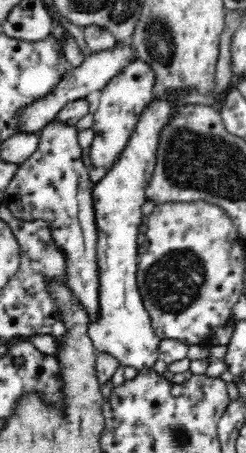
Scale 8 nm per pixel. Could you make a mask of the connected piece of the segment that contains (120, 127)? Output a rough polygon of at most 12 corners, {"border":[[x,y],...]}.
{"border":[[131,61],[101,89],[89,149],[119,159],[154,99],[156,78]]}

